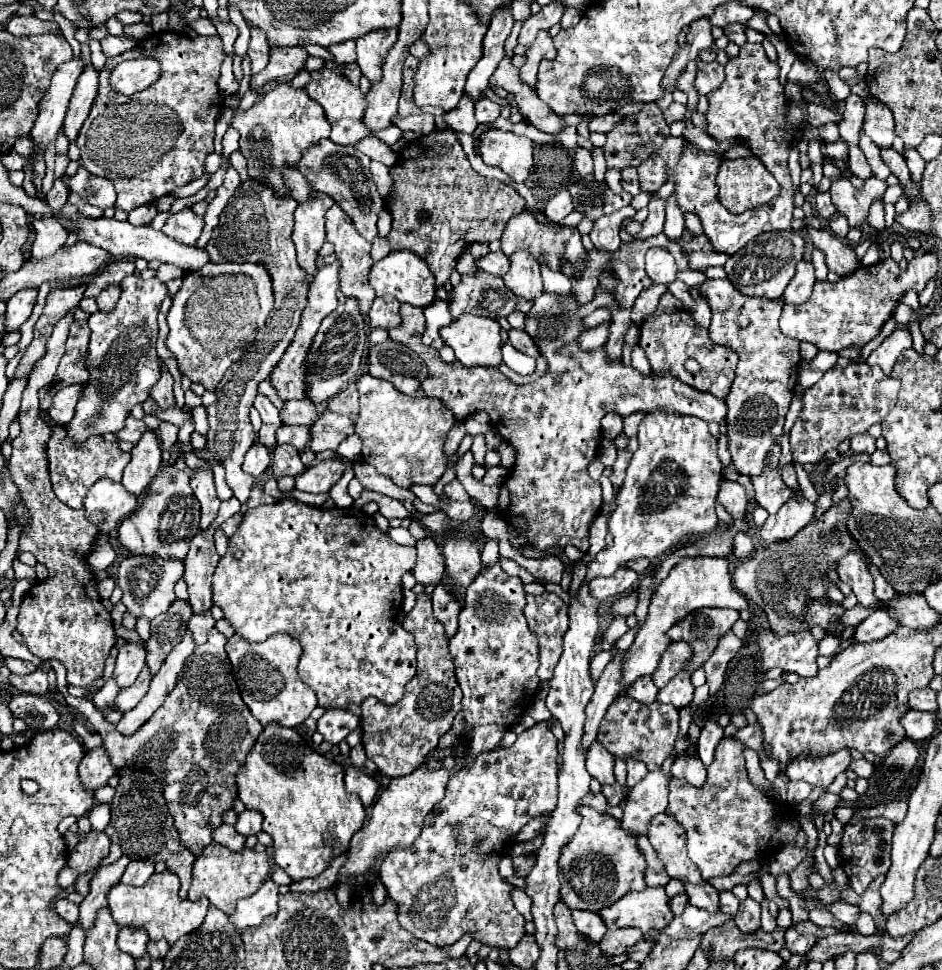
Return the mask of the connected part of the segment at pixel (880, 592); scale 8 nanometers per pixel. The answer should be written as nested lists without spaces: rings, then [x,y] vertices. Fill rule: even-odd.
[[[866,558],[866,560],[868,562],[870,573],[872,577],[874,577],[874,595],[876,595],[880,601],[890,601],[890,599],[896,595],[896,591],[886,583],[886,579],[882,579],[878,567],[872,565],[868,558]]]

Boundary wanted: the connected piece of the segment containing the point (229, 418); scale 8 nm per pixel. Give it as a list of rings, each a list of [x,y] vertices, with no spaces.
[[[256,179],[244,181],[236,193],[230,197],[230,203],[222,211],[222,219],[214,229],[214,235],[206,247],[210,255],[210,263],[262,263],[268,267],[274,283],[276,303],[272,313],[266,319],[266,327],[256,333],[254,343],[246,349],[246,353],[224,373],[216,387],[216,401],[208,407],[208,443],[206,447],[216,453],[216,459],[226,469],[226,483],[234,491],[234,497],[240,503],[246,503],[250,497],[250,489],[254,485],[254,477],[242,471],[242,459],[256,435],[252,431],[252,423],[248,411],[254,403],[254,395],[258,393],[258,383],[272,373],[272,367],[284,355],[286,347],[292,343],[292,337],[300,325],[300,315],[306,307],[308,283],[306,275],[296,263],[296,251],[292,243],[292,225],[294,225],[294,209],[298,203],[284,195],[276,195],[268,183],[260,183]]]

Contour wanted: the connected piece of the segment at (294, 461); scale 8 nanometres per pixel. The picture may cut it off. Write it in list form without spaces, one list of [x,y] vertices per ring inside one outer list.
[[[276,445],[274,453],[272,453],[272,473],[276,479],[284,477],[284,475],[300,475],[304,471],[304,465],[300,461],[300,453],[298,449],[290,447],[290,445]]]

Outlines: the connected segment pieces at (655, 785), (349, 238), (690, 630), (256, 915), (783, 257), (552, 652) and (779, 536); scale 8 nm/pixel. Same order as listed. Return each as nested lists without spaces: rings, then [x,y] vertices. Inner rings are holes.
[[[660,769],[648,773],[634,789],[628,793],[628,803],[622,817],[622,829],[640,837],[648,833],[648,823],[654,815],[666,813],[668,803],[668,781],[672,775],[664,775]]]
[[[334,203],[330,207],[330,211],[326,213],[326,239],[336,247],[336,257],[340,259],[342,267],[340,267],[340,291],[346,297],[352,297],[358,301],[360,313],[364,319],[368,319],[368,311],[372,307],[372,301],[376,297],[374,289],[368,285],[368,273],[372,267],[372,259],[370,259],[370,243],[366,239],[362,239],[362,235],[358,235],[358,231],[354,231],[354,223],[350,221],[350,217],[338,207],[338,203]]]
[[[698,609],[668,631],[672,641],[682,639],[694,649],[694,659],[690,659],[686,671],[694,673],[710,657],[710,651],[714,651],[718,643],[718,635],[730,631],[738,617],[736,609]]]
[[[266,879],[254,895],[244,897],[236,903],[236,911],[230,915],[230,921],[240,931],[260,925],[268,915],[274,915],[278,911],[278,895],[278,885],[272,879]]]
[[[798,231],[762,233],[746,247],[742,247],[742,251],[730,255],[724,269],[728,273],[730,283],[734,283],[734,287],[738,287],[738,291],[742,291],[744,295],[766,295],[768,299],[778,299],[794,277],[796,263],[802,259],[804,249],[806,239]]]
[[[554,593],[526,595],[524,617],[530,631],[538,637],[538,677],[540,681],[548,681],[560,659],[562,635],[568,631],[568,609]]]
[[[798,487],[798,499],[792,499],[790,503],[782,505],[776,515],[770,515],[766,523],[760,527],[760,539],[770,543],[780,543],[792,539],[802,527],[806,527],[814,515],[816,505],[806,501]]]

